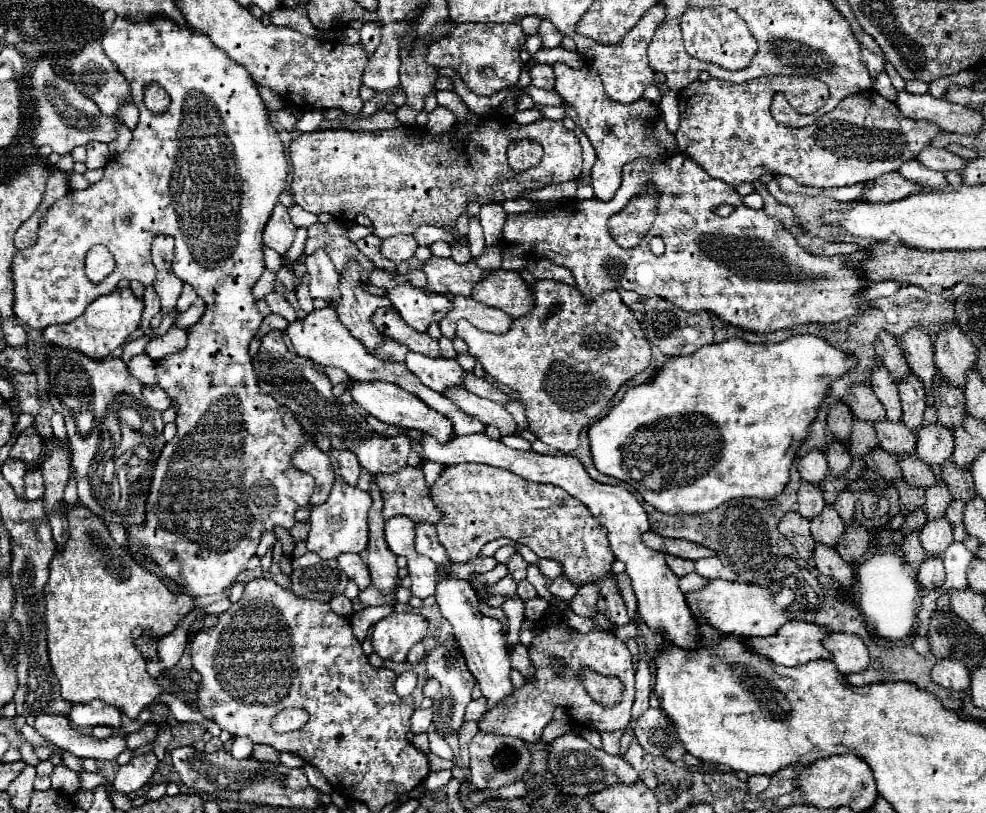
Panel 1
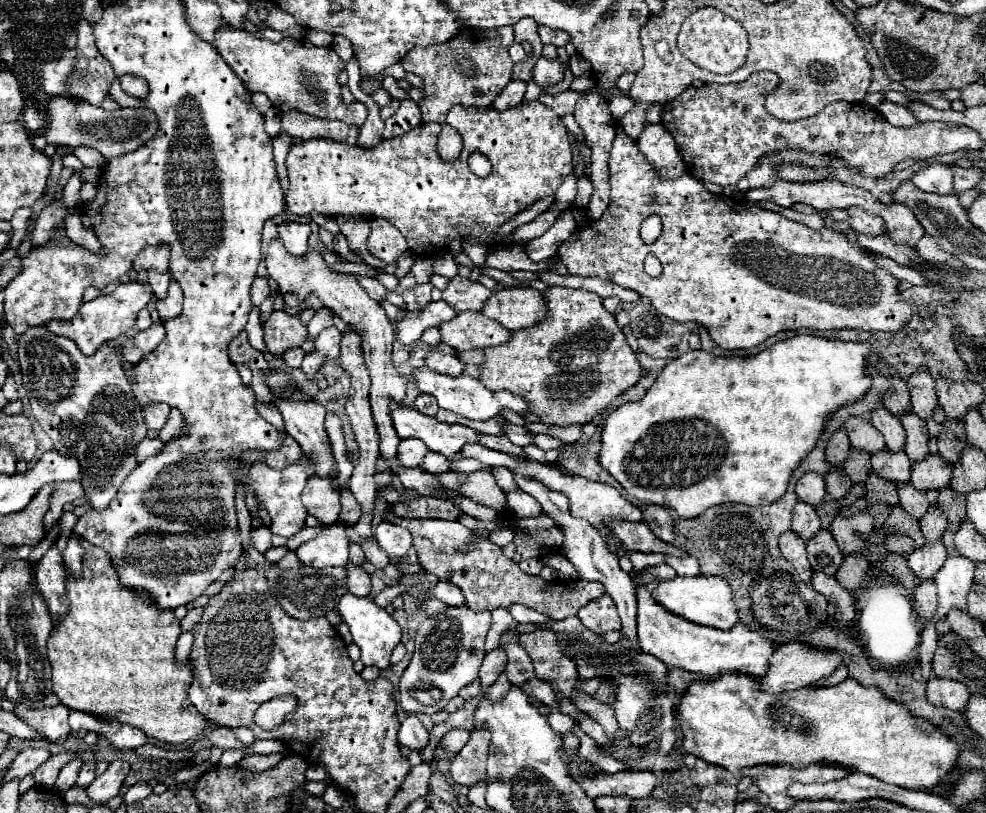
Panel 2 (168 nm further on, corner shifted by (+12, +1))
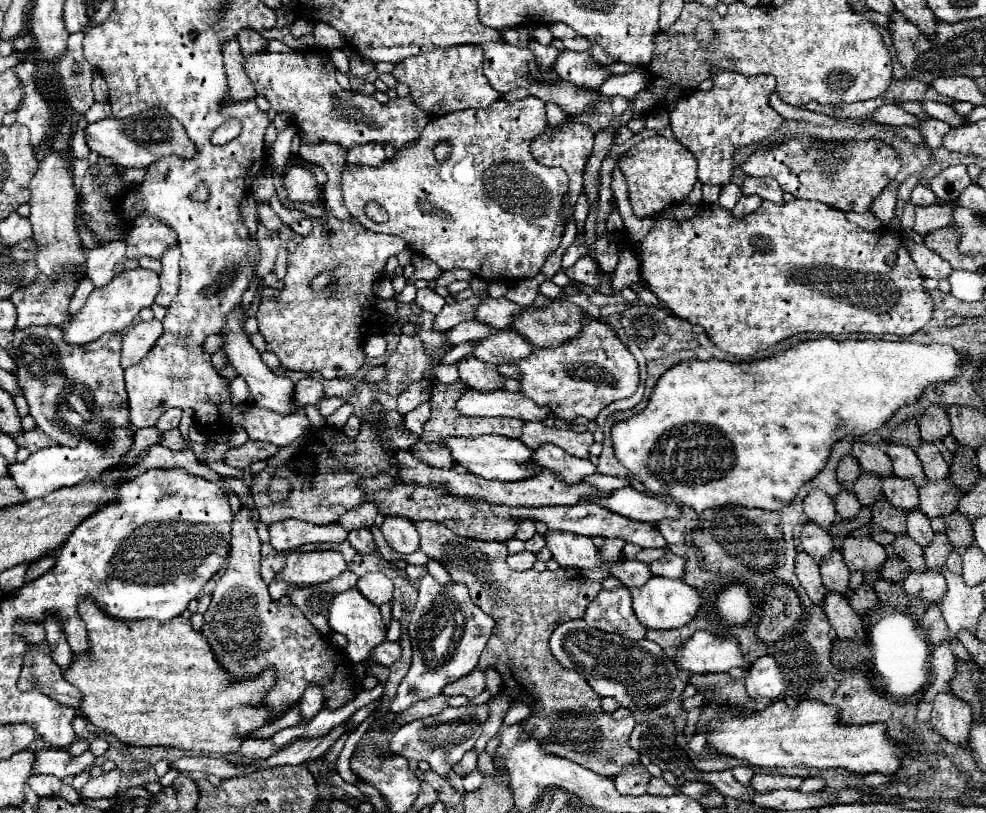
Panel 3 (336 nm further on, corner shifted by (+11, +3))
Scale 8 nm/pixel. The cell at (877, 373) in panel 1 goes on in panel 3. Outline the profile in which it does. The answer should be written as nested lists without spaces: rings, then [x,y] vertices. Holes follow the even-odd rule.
[[[885,440],[885,442],[881,442],[881,448],[891,456],[891,460],[893,460],[893,474],[895,476],[915,480],[917,488],[921,484],[925,484],[925,474],[923,474],[921,462],[919,462],[917,454],[909,446]]]

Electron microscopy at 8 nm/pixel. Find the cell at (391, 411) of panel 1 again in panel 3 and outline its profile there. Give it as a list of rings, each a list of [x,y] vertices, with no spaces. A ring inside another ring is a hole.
[[[487,434],[487,436],[477,436],[477,438],[449,436],[443,440],[443,444],[449,448],[449,452],[457,464],[461,464],[471,474],[483,476],[487,480],[513,482],[513,480],[523,480],[523,478],[529,478],[535,474],[535,470],[531,468],[533,450],[527,448],[521,440],[513,440],[507,436],[497,436],[497,434]]]

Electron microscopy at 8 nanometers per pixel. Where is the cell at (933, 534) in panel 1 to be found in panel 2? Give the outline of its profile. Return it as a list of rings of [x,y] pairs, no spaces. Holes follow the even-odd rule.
[[[942,542],[926,544],[924,548],[918,548],[908,556],[908,568],[916,576],[918,582],[932,580],[936,572],[940,570],[940,566],[944,566],[942,564],[944,558],[948,558],[948,554]]]

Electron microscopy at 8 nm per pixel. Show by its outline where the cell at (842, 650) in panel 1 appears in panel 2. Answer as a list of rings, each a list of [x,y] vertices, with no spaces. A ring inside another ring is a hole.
[[[800,642],[782,644],[776,648],[776,652],[770,658],[768,670],[766,670],[764,678],[760,680],[760,690],[768,692],[768,694],[778,694],[778,692],[786,692],[786,690],[804,688],[804,686],[810,686],[812,682],[816,682],[824,676],[830,676],[838,664],[842,664],[842,658],[836,652],[802,646]]]

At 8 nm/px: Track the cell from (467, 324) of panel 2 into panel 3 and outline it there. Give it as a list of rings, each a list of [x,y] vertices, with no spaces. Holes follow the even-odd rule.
[[[497,330],[487,338],[473,340],[473,356],[491,364],[509,364],[521,356],[527,356],[529,350],[533,350],[533,344],[529,344],[529,340],[515,330]]]

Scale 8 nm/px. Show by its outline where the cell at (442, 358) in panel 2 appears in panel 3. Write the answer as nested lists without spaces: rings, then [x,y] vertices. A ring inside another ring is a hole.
[[[465,356],[457,362],[459,380],[477,390],[497,390],[501,388],[501,374],[489,362],[477,360],[475,356]]]

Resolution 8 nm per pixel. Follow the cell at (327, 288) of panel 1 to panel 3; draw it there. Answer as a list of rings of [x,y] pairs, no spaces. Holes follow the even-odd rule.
[[[259,204],[259,222],[275,232],[281,232],[281,228],[283,228],[281,218],[269,208],[269,204]]]

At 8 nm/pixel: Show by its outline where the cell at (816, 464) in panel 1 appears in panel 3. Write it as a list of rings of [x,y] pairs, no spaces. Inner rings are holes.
[[[811,490],[803,500],[803,510],[809,520],[819,524],[821,528],[829,528],[835,522],[835,504],[823,490]]]

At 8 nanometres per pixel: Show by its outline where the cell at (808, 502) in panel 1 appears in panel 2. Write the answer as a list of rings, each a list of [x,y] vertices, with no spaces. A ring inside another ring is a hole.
[[[798,502],[794,508],[794,520],[792,520],[792,530],[802,538],[802,540],[810,540],[812,536],[816,536],[820,532],[820,518],[816,514],[816,510],[804,502]]]

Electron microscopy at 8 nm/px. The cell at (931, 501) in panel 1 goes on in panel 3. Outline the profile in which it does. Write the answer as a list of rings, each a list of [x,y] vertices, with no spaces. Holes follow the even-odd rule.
[[[935,532],[933,540],[923,550],[925,550],[925,562],[929,568],[945,570],[945,556],[949,554],[949,540],[945,532]]]

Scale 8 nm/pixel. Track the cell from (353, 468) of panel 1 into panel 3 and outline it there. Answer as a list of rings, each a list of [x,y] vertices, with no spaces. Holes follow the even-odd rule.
[[[361,528],[361,530],[351,530],[349,532],[349,542],[355,550],[359,552],[373,552],[375,548],[375,542],[373,542],[373,536],[369,530]]]

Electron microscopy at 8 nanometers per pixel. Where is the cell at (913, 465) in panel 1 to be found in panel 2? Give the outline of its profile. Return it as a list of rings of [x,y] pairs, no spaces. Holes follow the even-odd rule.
[[[900,484],[898,494],[900,494],[900,506],[904,506],[904,510],[908,510],[912,518],[920,520],[928,512],[928,500],[924,492],[916,490],[910,484]]]

